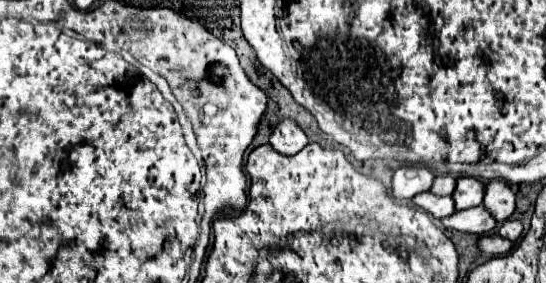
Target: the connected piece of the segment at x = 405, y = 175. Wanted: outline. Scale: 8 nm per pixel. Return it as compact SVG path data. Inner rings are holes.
M400 166L392 176L392 196L396 200L410 200L418 192L430 190L434 172L424 166Z

